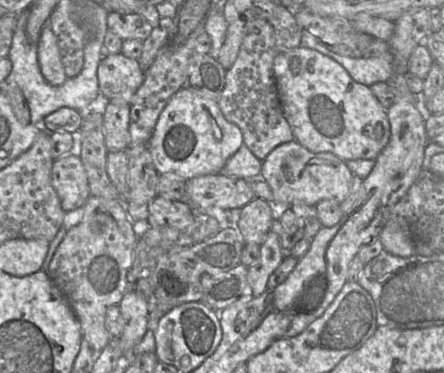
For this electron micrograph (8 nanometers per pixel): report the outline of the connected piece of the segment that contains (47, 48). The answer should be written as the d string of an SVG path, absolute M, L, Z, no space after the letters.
M43 26L37 44L38 63L46 81L59 86L67 80L56 36L50 26Z

